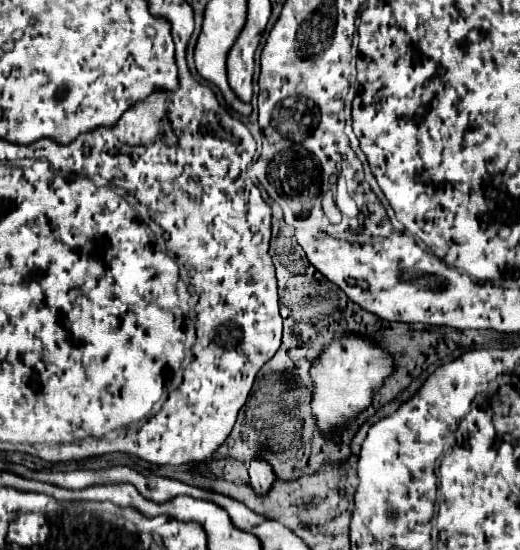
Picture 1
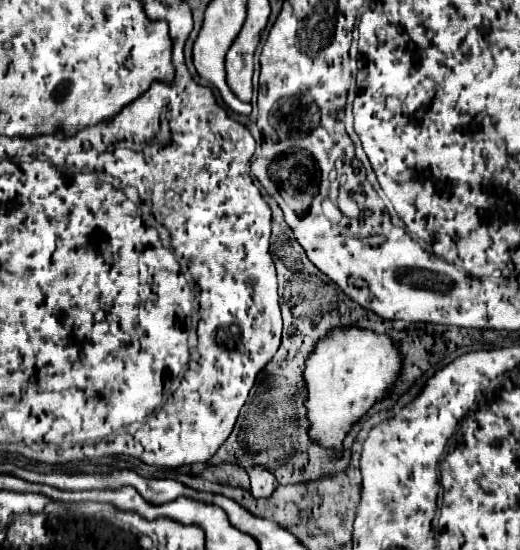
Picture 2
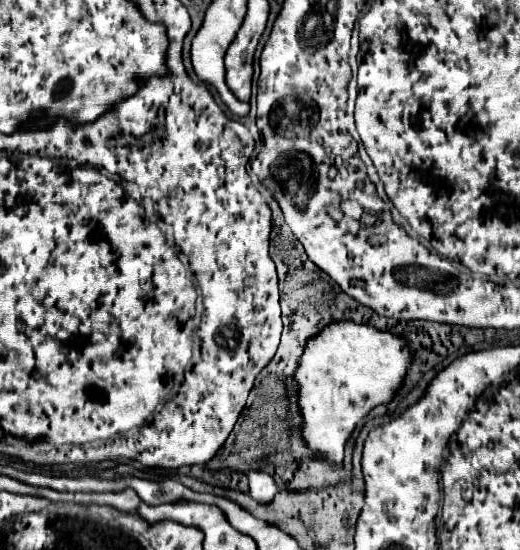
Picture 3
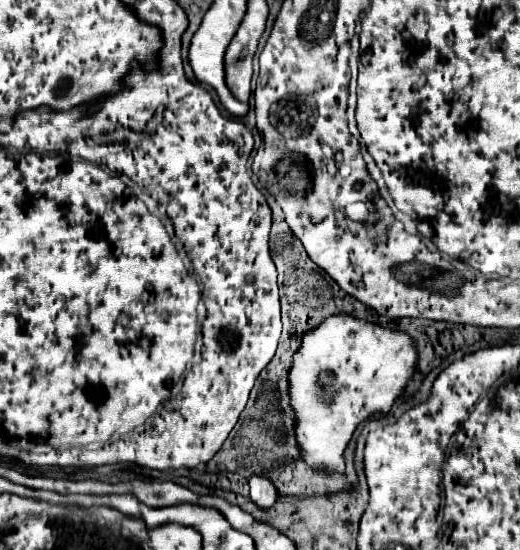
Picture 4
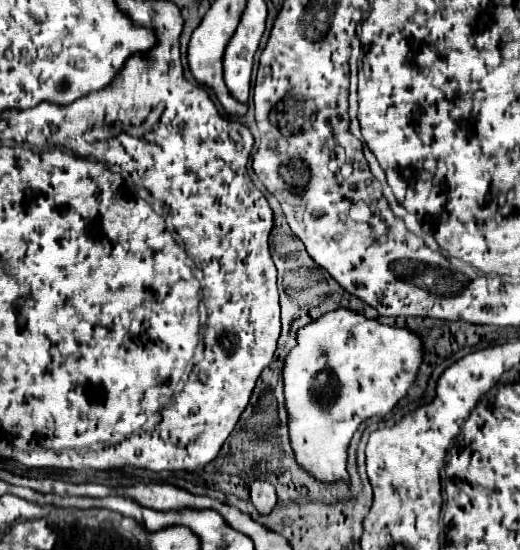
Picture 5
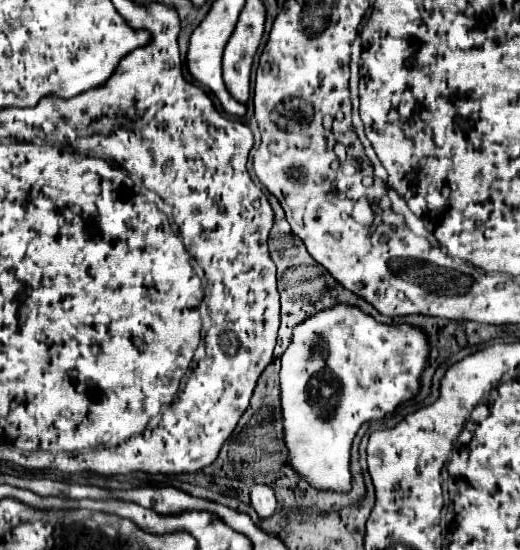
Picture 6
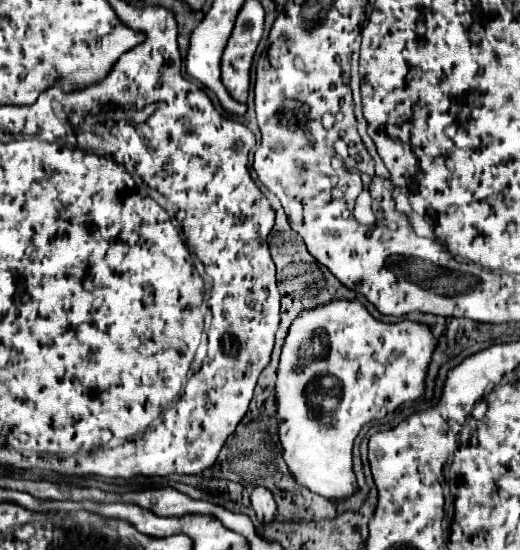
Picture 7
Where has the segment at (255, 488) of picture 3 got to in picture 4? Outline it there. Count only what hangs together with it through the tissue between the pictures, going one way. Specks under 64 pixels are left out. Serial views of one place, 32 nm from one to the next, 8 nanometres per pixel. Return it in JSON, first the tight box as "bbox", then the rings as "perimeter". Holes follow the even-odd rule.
{"bbox":[250,474,278,508],"perimeter":[[[254,474],[250,476],[250,498],[262,508],[270,508],[278,498],[278,490],[270,478]]]}

